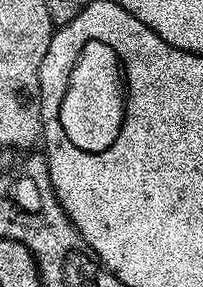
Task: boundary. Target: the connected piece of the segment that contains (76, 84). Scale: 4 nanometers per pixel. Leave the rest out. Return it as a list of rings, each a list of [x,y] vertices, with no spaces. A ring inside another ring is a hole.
[[[88,42],[69,69],[67,88],[56,113],[70,142],[87,153],[109,149],[124,121],[125,91],[123,69],[113,48],[104,42]]]

